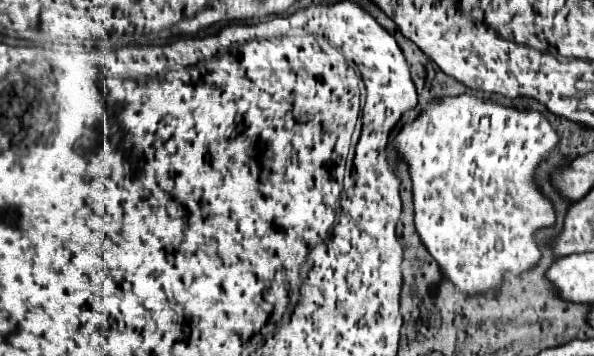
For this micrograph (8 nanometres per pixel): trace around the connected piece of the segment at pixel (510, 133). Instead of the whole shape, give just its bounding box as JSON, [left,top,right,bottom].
[394,94,558,294]

